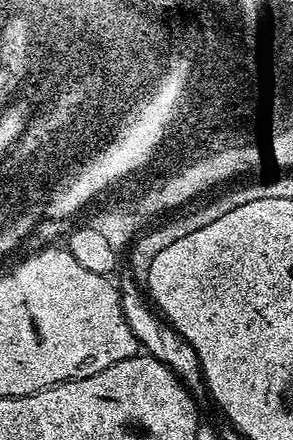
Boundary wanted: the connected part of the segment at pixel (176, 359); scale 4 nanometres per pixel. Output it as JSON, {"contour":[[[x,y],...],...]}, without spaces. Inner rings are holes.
{"contour":[[[121,264],[116,273],[117,292],[120,295],[120,306],[123,317],[131,333],[136,337],[141,348],[149,355],[166,365],[173,374],[182,382],[184,388],[191,394],[193,400],[202,401],[207,398],[207,382],[204,380],[197,353],[189,347],[188,342],[177,335],[167,324],[161,323],[155,310],[149,305],[141,286],[134,281],[133,271],[126,265]]]}

